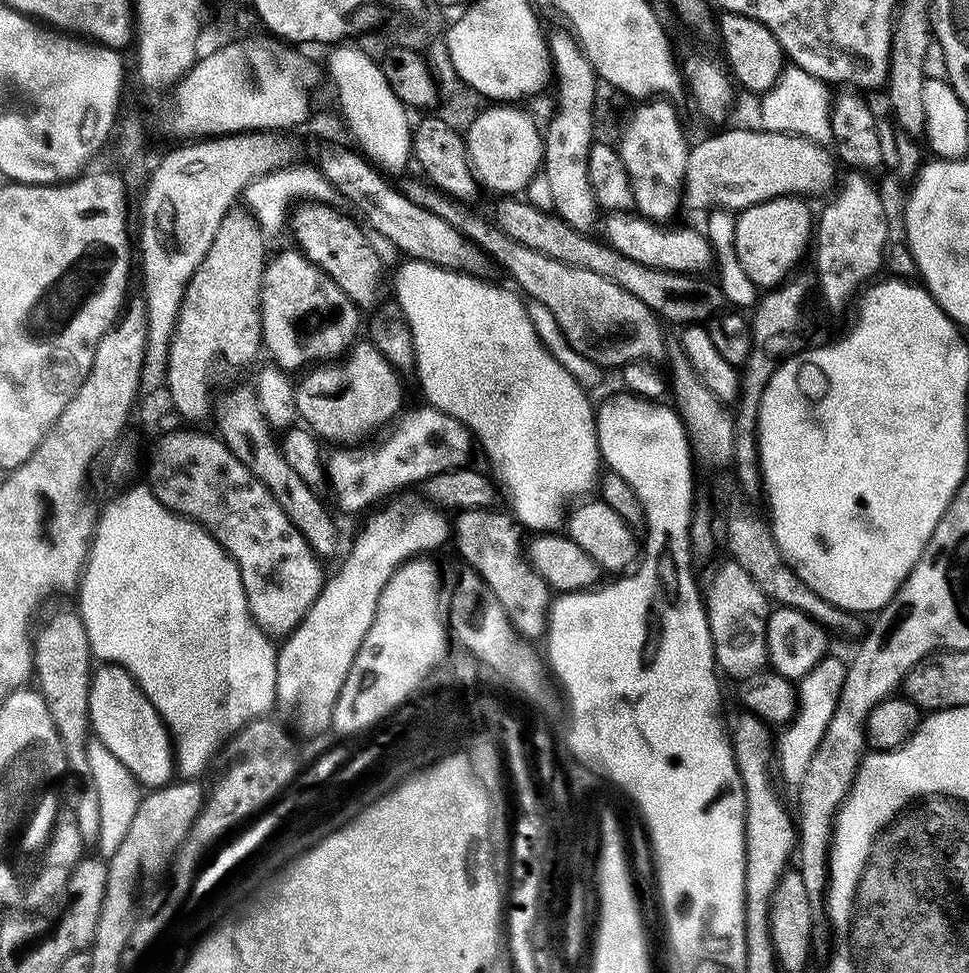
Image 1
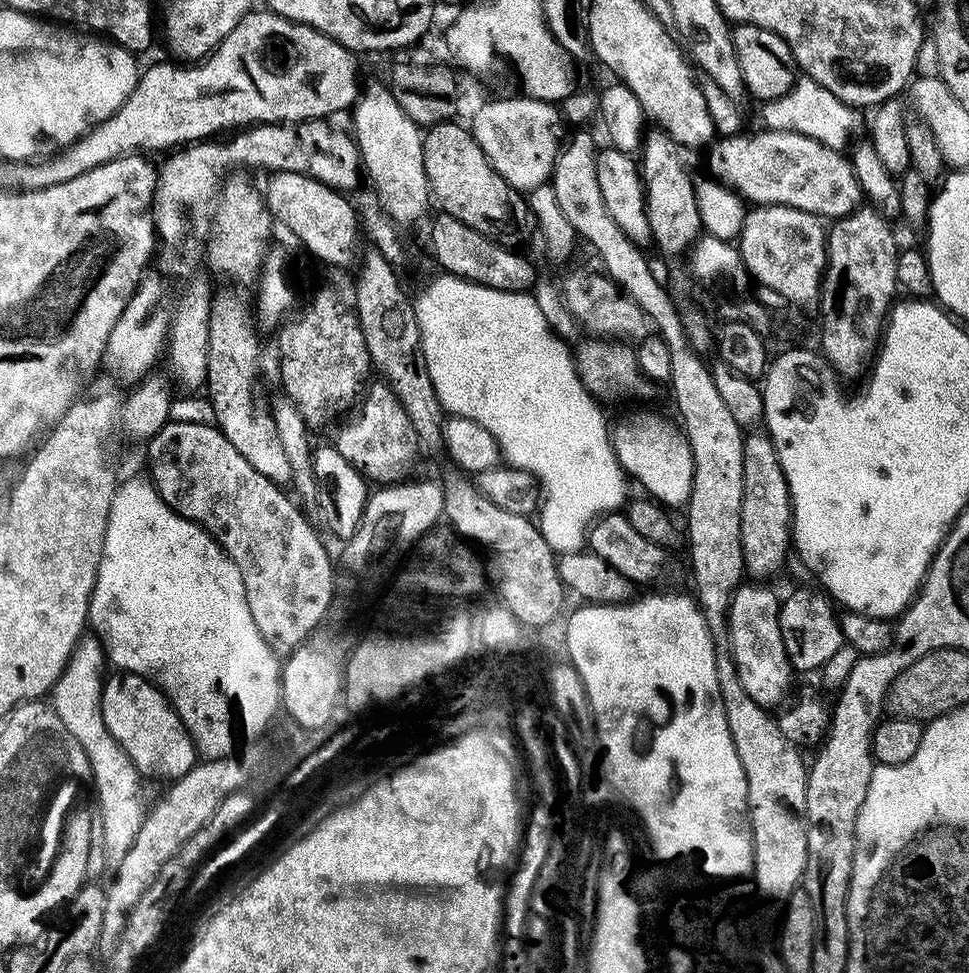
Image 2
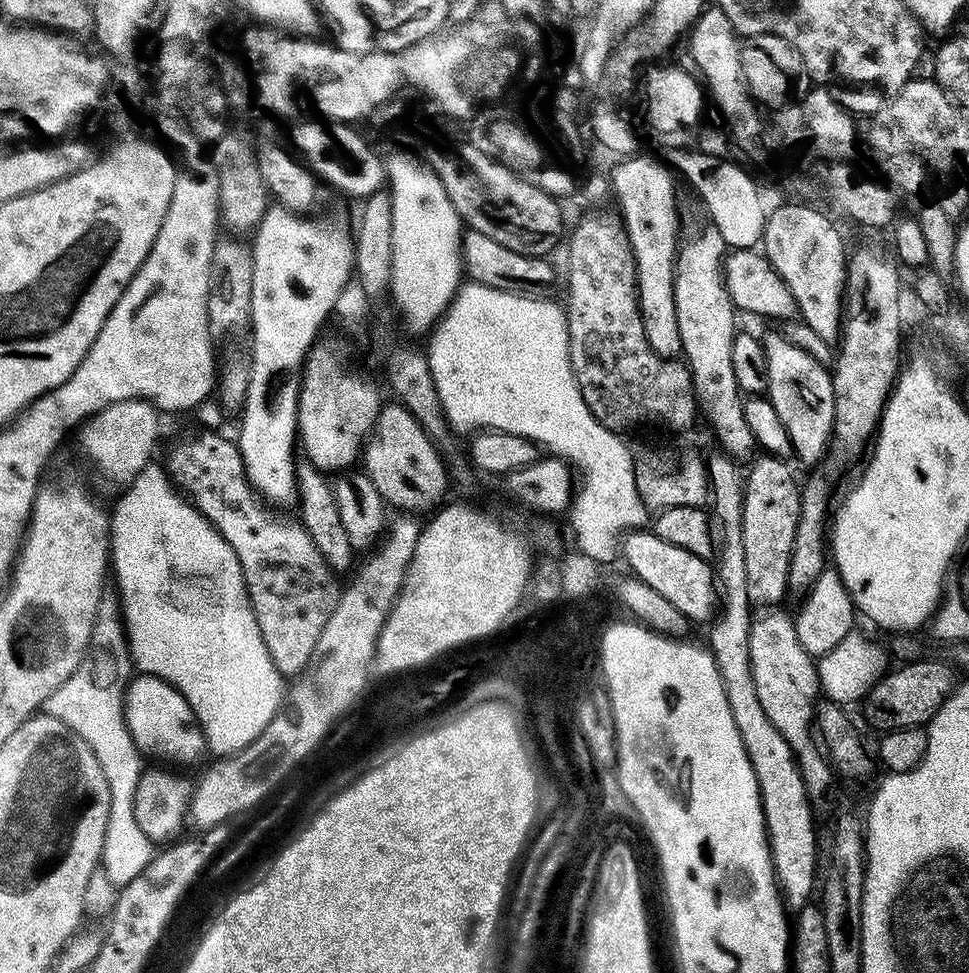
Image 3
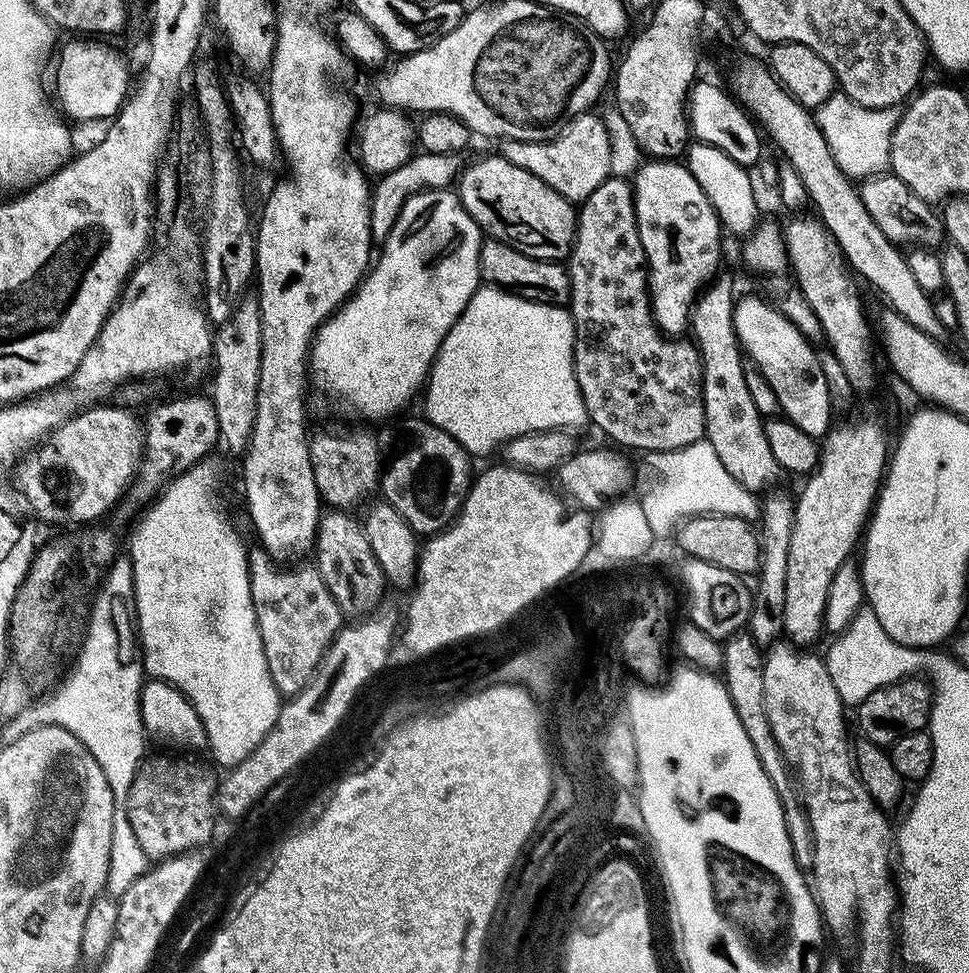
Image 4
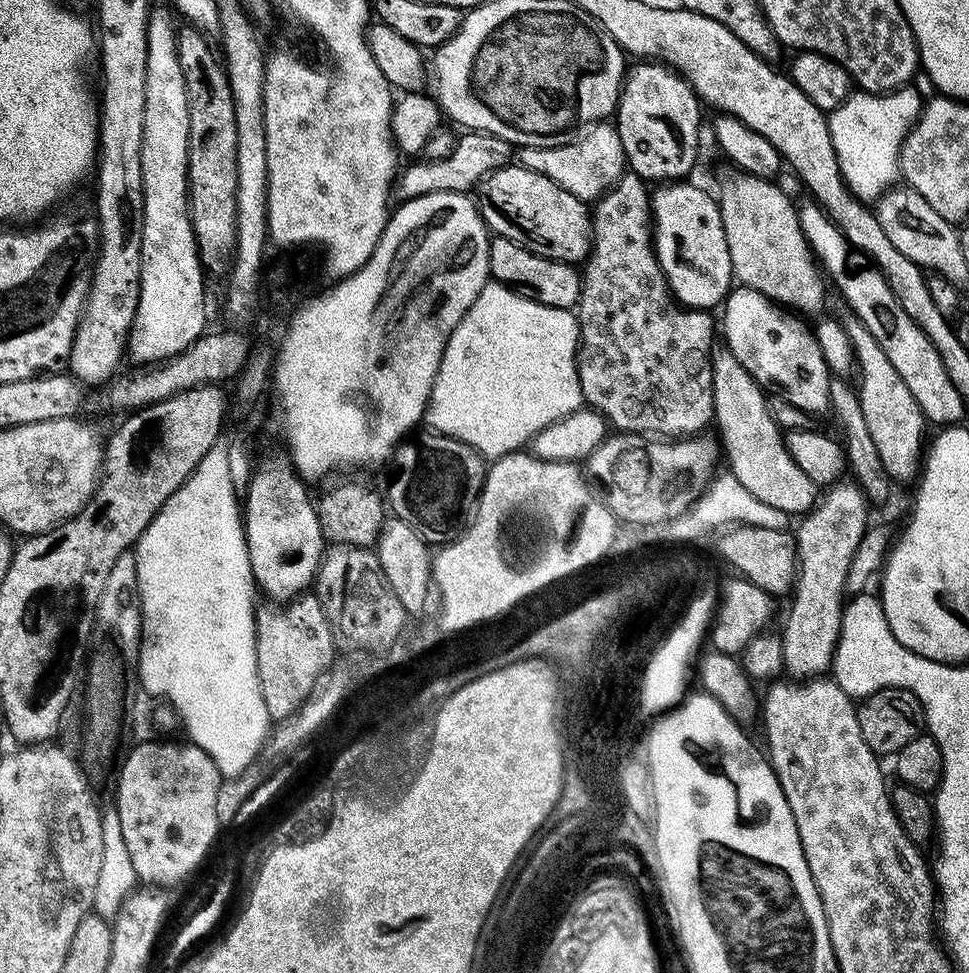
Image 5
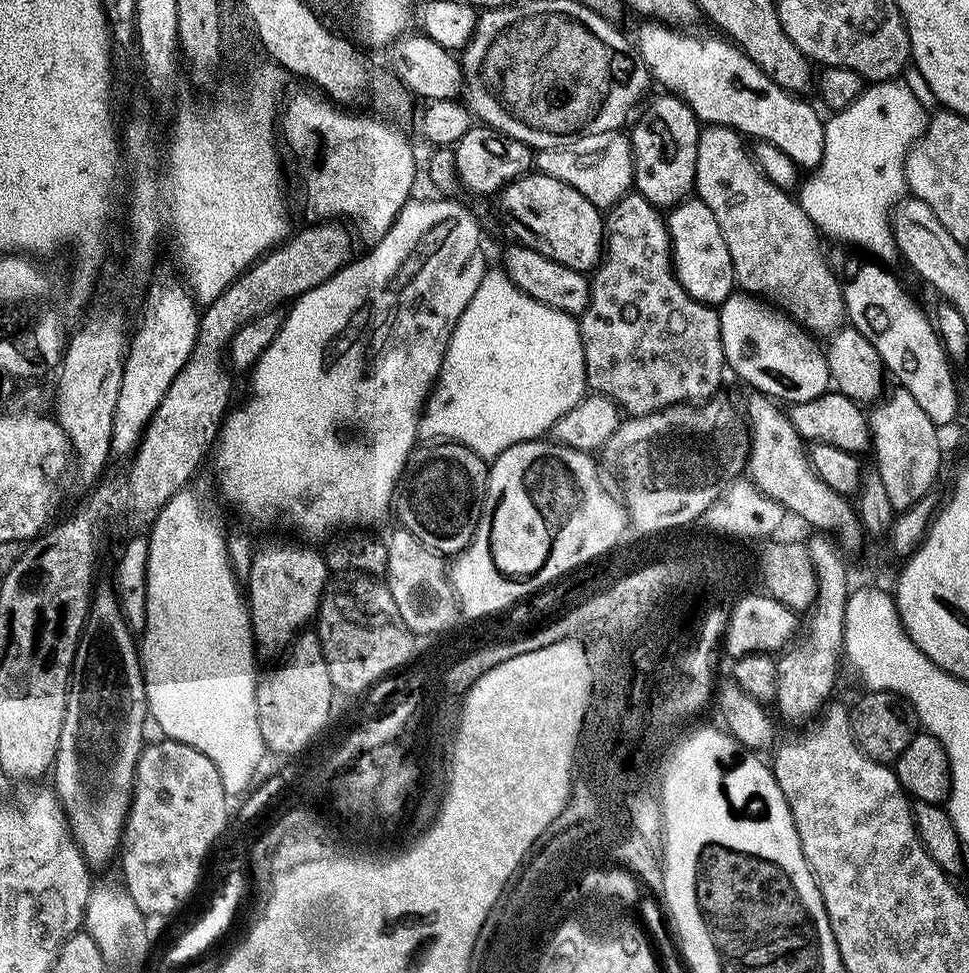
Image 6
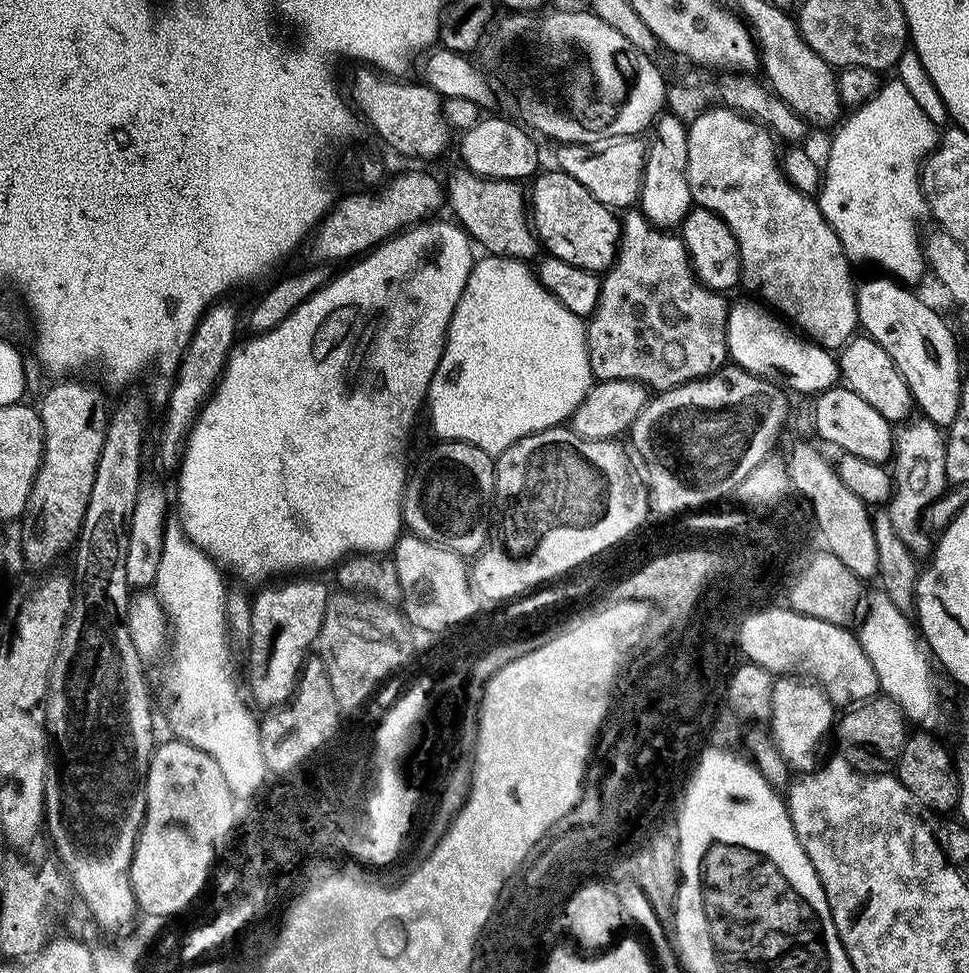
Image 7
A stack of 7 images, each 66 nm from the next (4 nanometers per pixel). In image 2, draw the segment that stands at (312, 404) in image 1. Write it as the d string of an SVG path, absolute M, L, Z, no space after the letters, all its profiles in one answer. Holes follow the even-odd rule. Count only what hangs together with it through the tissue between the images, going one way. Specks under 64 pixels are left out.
M374 382L367 385L358 407L356 416L352 416L336 432L334 439L338 453L363 473L369 481L380 486L400 482L409 474L416 462L416 455L422 452L422 445L414 426L410 426L410 418L406 418L406 410L402 410L402 402L394 398L390 386L383 382Z

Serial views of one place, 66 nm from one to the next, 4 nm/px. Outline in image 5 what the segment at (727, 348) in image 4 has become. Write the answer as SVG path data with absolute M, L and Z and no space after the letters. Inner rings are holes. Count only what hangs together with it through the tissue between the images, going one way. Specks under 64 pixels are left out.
M722 350L715 353L712 361L712 397L714 398L712 407L714 428L720 431L719 447L722 449L723 459L728 459L727 471L759 502L776 507L787 514L807 513L817 503L818 485L799 469L797 462L789 454L785 444L785 433L768 409L768 396L765 389L744 369L742 362L734 358L732 351Z

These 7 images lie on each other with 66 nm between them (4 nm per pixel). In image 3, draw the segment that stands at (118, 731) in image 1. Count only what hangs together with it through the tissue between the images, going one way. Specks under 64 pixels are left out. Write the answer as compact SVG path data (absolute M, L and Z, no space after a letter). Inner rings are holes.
M139 673L129 681L124 693L124 720L127 722L127 728L130 730L136 748L147 757L150 755L156 758L166 758L180 764L196 764L204 756L207 757L204 732L193 708L186 702L185 696L179 690L156 675Z

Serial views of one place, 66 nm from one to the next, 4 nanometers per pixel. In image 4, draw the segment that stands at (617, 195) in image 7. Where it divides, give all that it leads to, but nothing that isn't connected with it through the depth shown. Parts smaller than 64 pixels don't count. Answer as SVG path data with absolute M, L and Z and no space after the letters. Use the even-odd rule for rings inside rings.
M589 110L571 117L563 125L560 136L542 140L509 140L503 141L502 155L514 166L522 166L522 170L530 170L534 178L542 178L546 186L558 190L573 202L582 202L613 171L612 140L608 137L608 128L596 117L595 111Z

